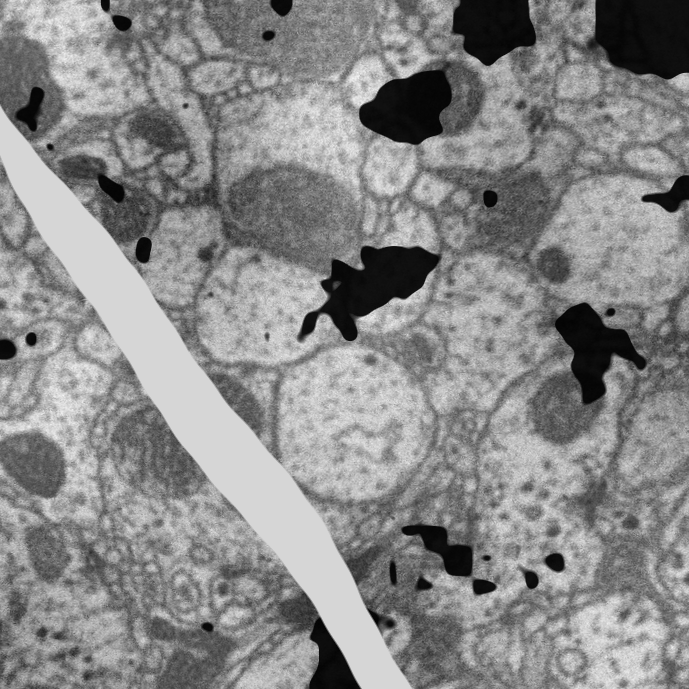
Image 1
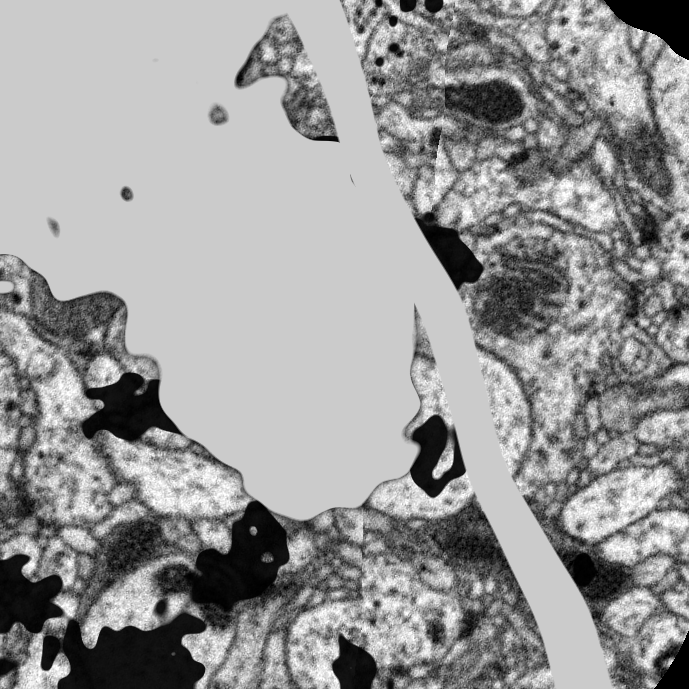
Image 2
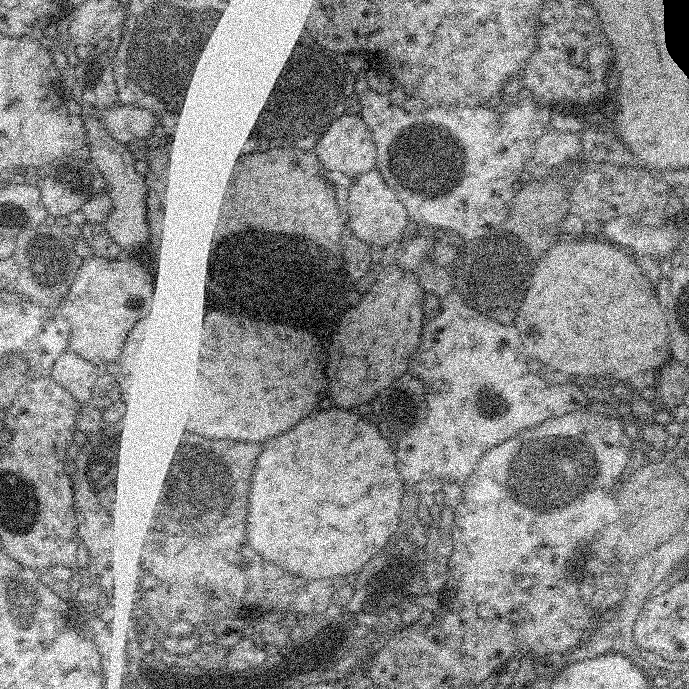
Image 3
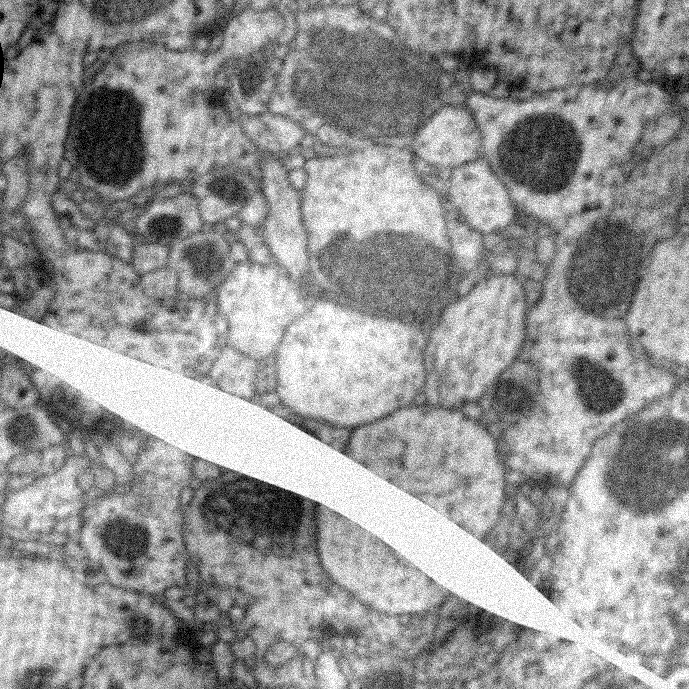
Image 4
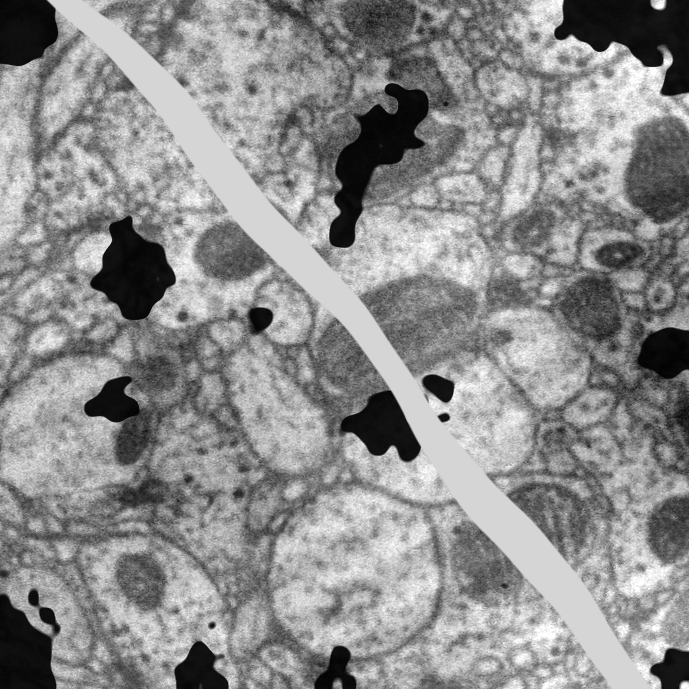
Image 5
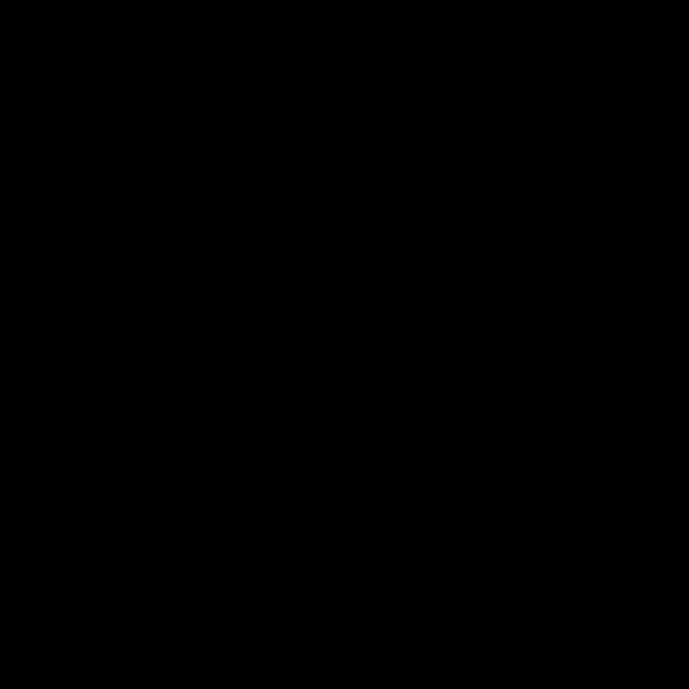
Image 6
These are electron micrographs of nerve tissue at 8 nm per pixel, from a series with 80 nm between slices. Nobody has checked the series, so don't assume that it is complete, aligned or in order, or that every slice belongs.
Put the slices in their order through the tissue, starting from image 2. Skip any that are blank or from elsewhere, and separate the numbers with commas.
2, 5, 1, 3, 4

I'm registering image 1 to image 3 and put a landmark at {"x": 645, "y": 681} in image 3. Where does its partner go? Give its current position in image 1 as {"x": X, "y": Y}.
{"x": 663, "y": 620}

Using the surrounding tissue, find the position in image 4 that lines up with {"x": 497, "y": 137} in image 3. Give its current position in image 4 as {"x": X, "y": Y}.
{"x": 609, "y": 119}

